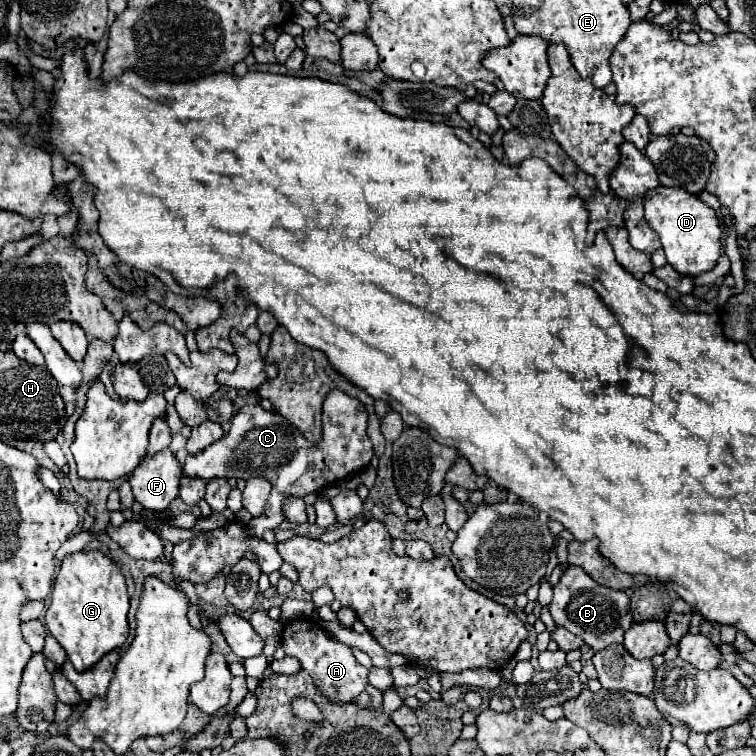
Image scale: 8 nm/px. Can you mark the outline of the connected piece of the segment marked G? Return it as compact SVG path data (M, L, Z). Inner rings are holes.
M78 551L62 559L60 571L52 587L50 607L46 611L44 623L50 635L54 635L54 639L66 651L74 669L82 673L90 669L94 663L98 663L106 653L124 645L124 641L128 639L128 607L130 607L130 597L128 597L126 581L124 581L124 575L120 573L120 567L112 559L102 555L100 551Z

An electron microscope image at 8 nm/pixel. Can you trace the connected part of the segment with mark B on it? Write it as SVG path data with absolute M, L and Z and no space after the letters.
M568 567L560 579L560 583L554 587L552 603L548 605L552 619L568 629L570 633L584 639L588 647L594 651L602 651L612 643L622 643L626 629L634 623L634 617L630 611L630 599L624 591L614 591L602 585L596 585L596 581L582 573L578 567Z

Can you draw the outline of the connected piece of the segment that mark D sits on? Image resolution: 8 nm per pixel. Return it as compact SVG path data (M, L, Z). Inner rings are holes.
M662 185L650 189L644 195L644 207L648 225L660 235L666 259L678 273L696 277L710 271L716 265L722 253L722 243L720 243L722 231L714 209L710 209L706 203L702 203L696 195L688 193L686 189L672 189Z

